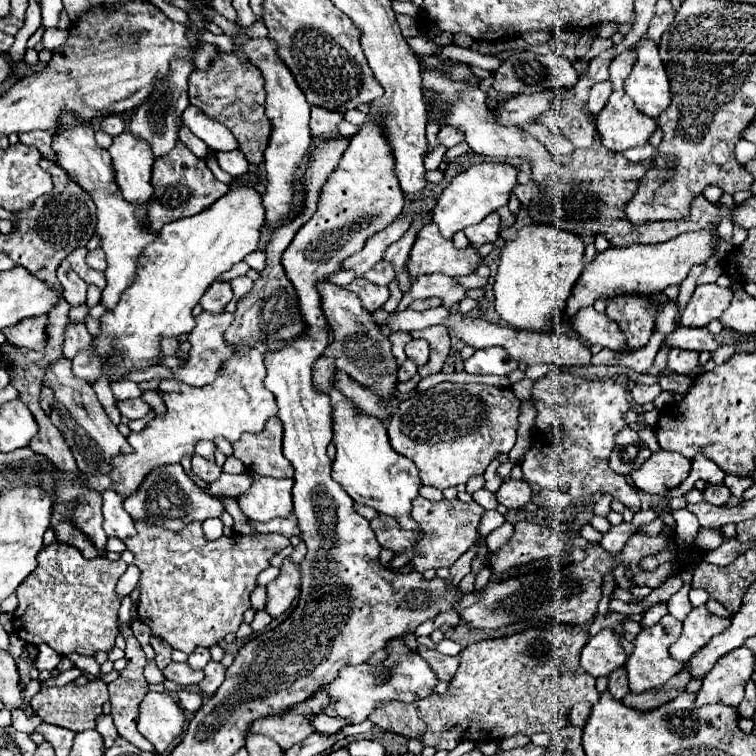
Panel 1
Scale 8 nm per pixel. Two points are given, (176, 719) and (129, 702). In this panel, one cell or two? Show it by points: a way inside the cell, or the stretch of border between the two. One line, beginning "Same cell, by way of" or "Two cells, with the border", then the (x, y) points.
Two cells, with the border (150, 691), (145, 696), (145, 698), (143, 698), (143, 703), (141, 704), (139, 710), (138, 729), (139, 732), (155, 747), (155, 753)

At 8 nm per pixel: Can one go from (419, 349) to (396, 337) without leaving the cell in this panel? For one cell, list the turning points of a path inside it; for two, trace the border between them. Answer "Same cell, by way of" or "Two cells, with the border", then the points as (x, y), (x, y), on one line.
Two cells, with the border (408, 359), (407, 355), (405, 354), (404, 347), (412, 339)

